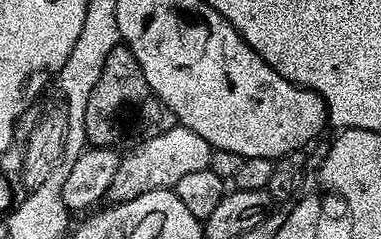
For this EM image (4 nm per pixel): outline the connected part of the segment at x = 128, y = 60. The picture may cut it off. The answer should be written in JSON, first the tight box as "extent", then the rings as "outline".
{"extent":[85,45,176,147],"outline":[[[126,45],[114,47],[105,57],[105,65],[101,69],[101,77],[97,85],[93,85],[93,93],[89,93],[89,105],[85,105],[85,136],[91,147],[108,147],[110,139],[119,131],[119,114],[123,107],[135,107],[135,115],[148,127],[148,132],[158,133],[176,127],[174,113],[151,93],[151,86],[145,81],[145,73],[141,73],[141,65],[137,65],[137,57],[133,57]]]}

